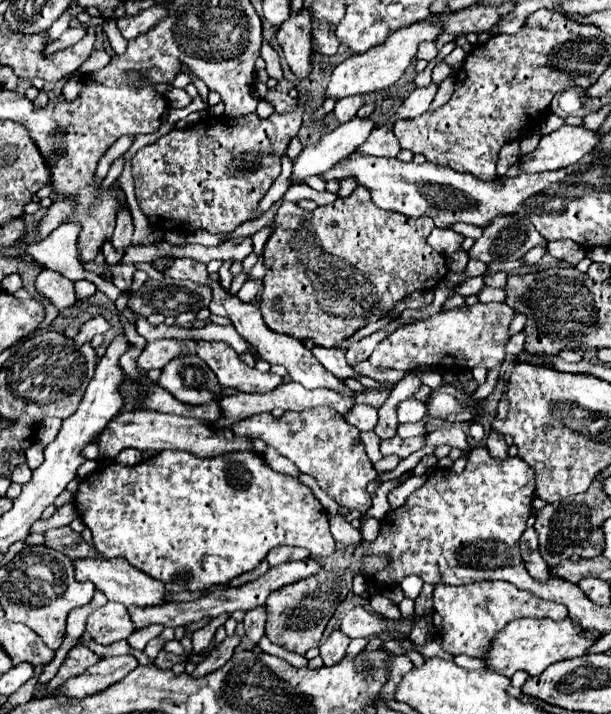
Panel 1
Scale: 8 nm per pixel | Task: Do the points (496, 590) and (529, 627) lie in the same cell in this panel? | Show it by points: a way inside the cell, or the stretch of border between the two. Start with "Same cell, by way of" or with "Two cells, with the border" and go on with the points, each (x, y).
Two cells, with the border (497, 633), (516, 619), (526, 617), (536, 619), (550, 618), (556, 621)

